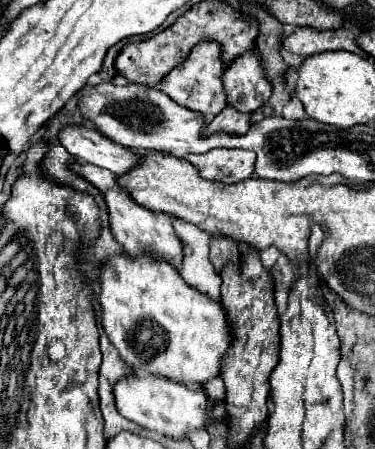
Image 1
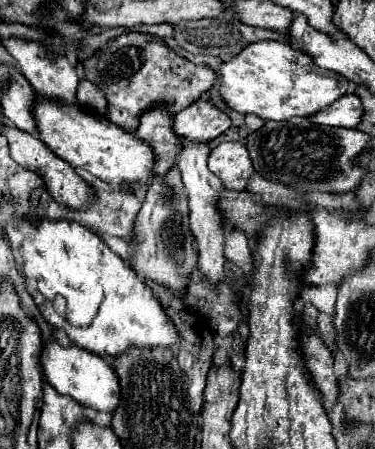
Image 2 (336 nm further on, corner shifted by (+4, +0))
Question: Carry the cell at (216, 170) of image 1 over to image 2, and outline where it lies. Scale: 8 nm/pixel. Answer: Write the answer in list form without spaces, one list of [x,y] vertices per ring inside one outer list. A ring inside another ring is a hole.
[[[240,141],[220,143],[218,147],[214,147],[208,159],[208,167],[214,175],[222,179],[224,187],[234,191],[244,191],[248,179],[254,173],[246,145]]]

